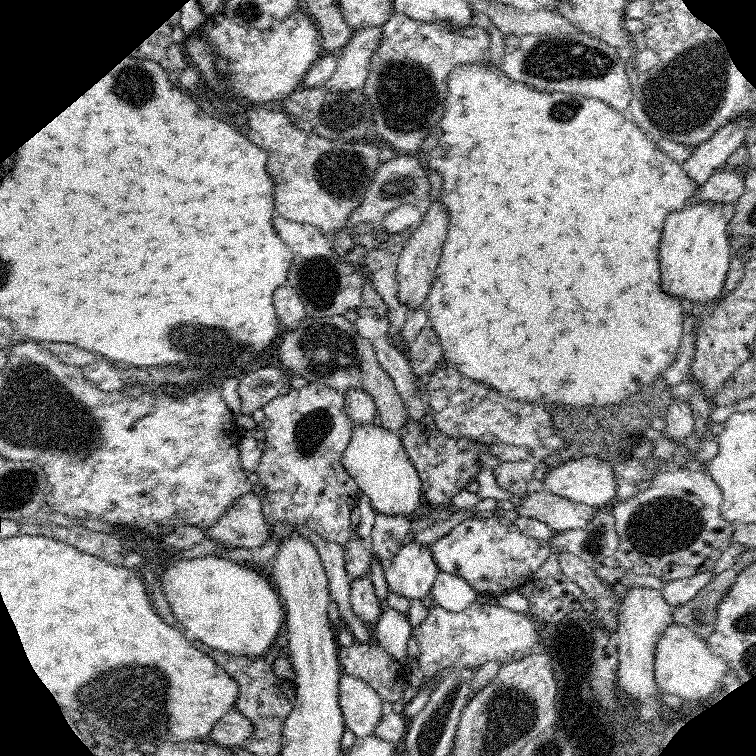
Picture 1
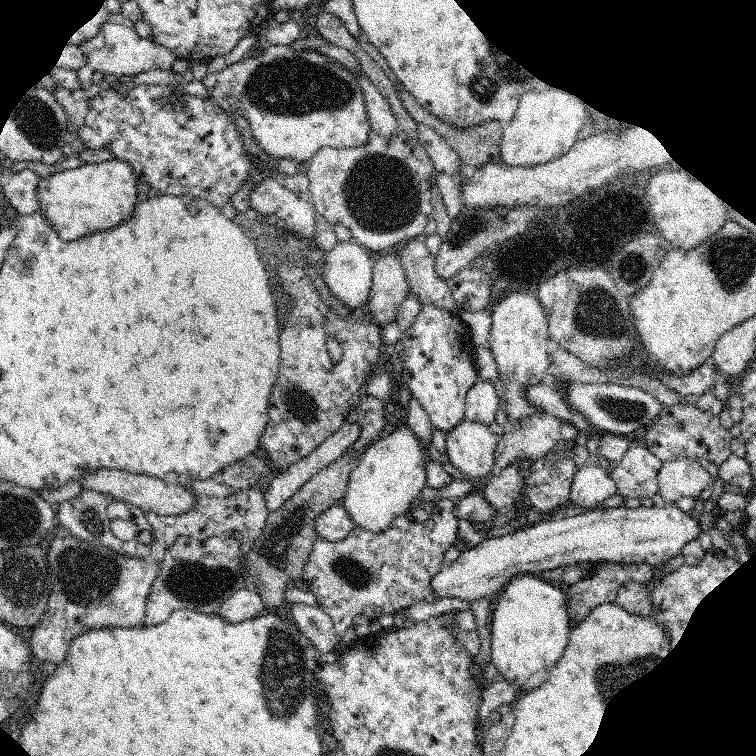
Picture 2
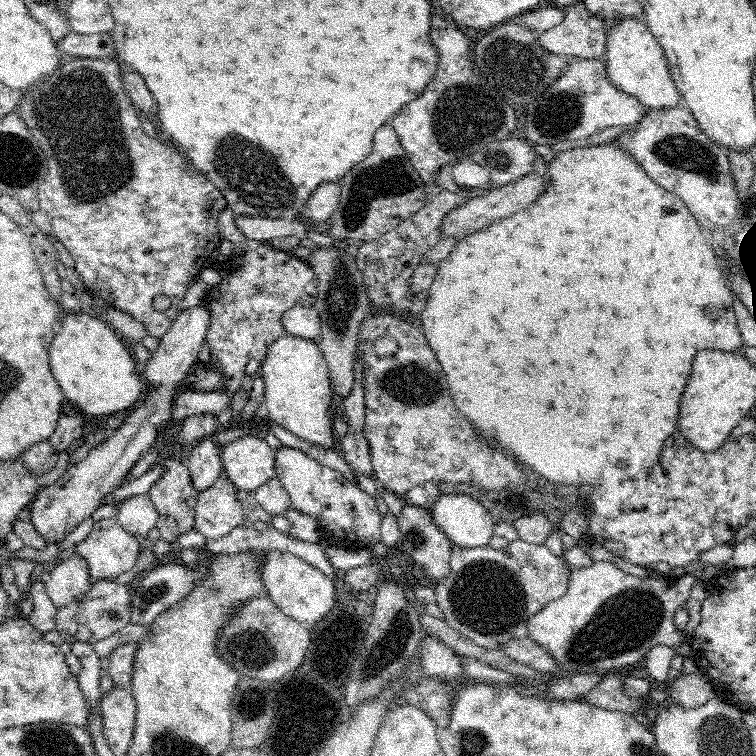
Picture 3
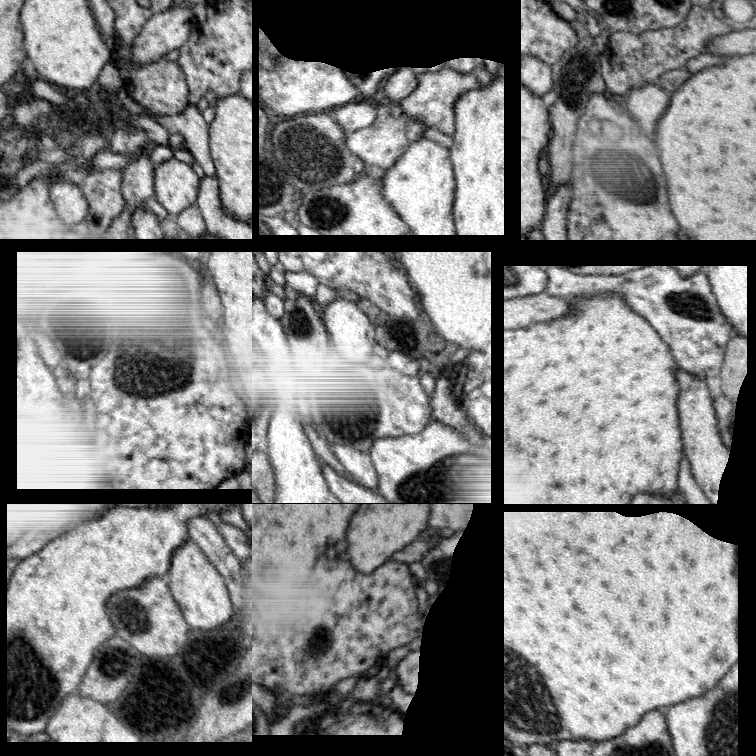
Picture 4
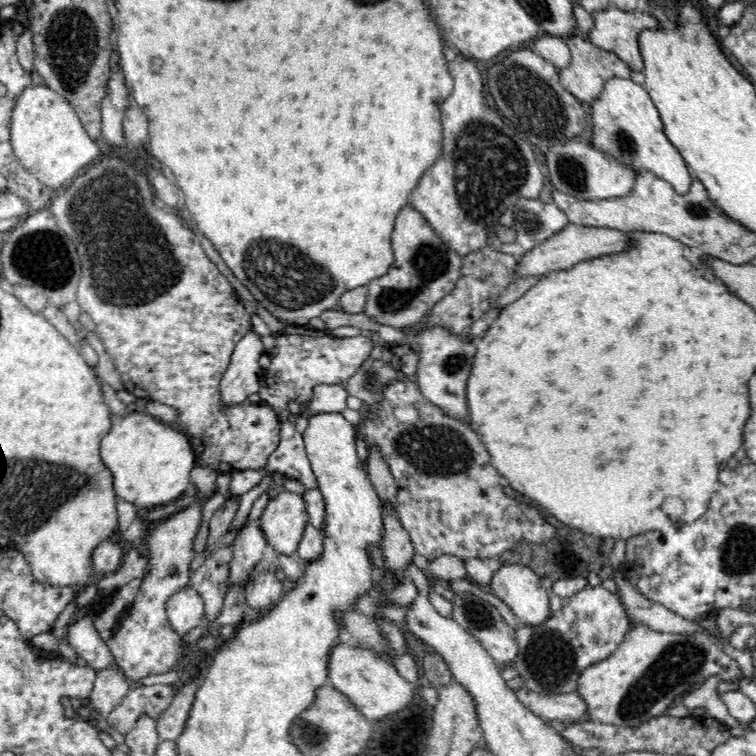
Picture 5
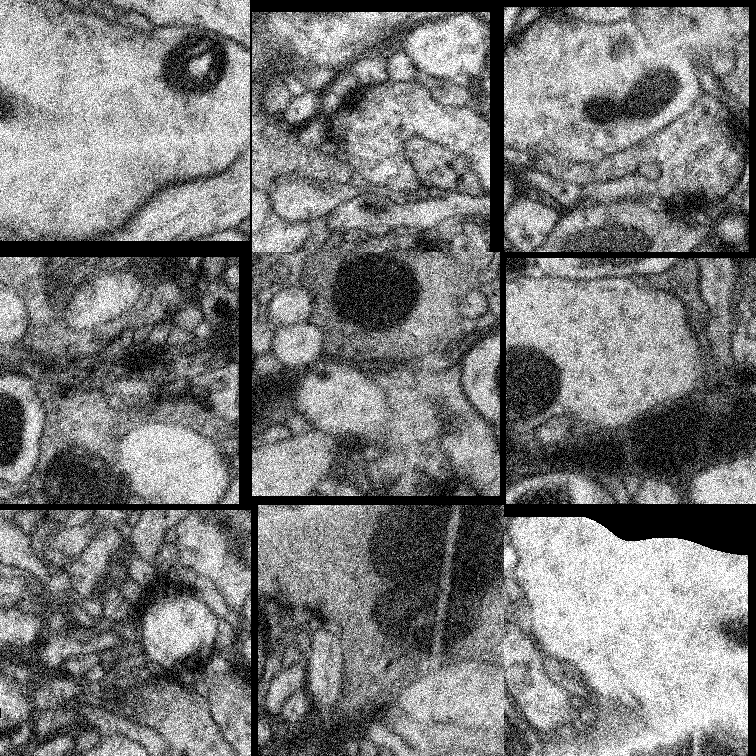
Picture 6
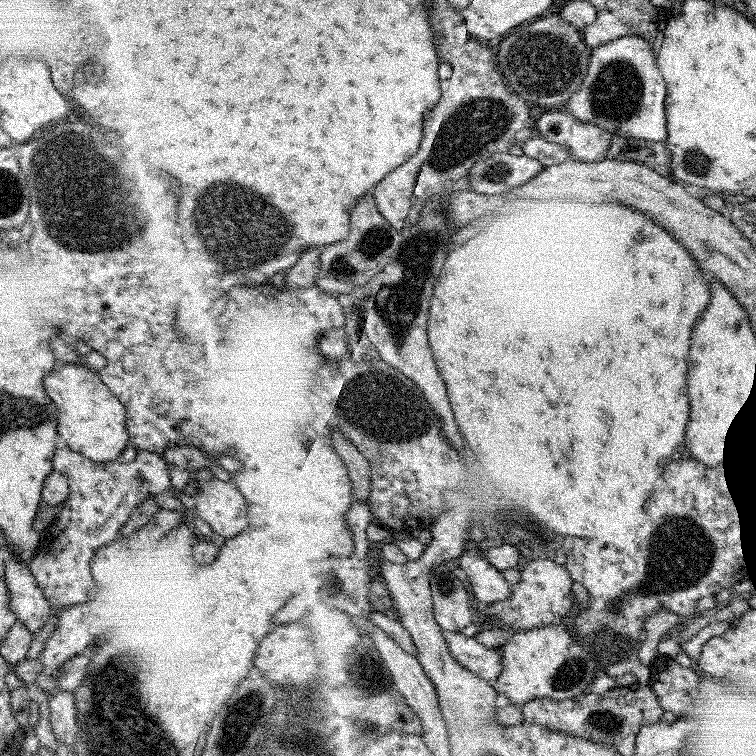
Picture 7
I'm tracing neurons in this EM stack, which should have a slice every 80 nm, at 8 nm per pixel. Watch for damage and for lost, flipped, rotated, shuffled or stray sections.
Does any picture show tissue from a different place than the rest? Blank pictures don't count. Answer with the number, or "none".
6

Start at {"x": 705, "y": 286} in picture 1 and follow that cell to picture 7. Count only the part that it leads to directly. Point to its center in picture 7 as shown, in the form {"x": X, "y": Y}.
{"x": 725, "y": 373}

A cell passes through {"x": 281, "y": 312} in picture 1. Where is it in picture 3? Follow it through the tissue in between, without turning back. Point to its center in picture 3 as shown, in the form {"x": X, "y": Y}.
{"x": 324, "y": 202}

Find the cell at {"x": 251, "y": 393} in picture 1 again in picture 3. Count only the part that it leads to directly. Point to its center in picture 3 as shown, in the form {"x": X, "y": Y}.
{"x": 261, "y": 229}

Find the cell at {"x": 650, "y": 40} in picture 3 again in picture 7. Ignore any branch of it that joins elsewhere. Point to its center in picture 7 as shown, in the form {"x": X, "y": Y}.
{"x": 623, "y": 92}

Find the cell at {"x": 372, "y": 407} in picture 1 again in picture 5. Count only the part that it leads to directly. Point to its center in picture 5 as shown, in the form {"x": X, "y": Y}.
{"x": 329, "y": 399}

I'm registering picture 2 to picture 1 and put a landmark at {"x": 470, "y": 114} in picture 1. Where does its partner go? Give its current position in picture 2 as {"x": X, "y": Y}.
{"x": 13, "y": 471}

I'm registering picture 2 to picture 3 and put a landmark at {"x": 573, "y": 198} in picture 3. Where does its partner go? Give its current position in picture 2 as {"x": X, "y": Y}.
{"x": 56, "y": 433}

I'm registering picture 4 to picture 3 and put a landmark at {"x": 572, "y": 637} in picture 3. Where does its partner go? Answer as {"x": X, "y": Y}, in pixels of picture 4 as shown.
{"x": 407, "y": 466}

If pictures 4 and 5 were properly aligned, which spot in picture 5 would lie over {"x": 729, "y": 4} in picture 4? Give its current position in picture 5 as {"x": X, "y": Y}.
{"x": 487, "y": 228}

